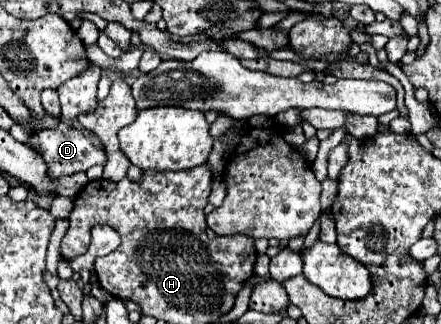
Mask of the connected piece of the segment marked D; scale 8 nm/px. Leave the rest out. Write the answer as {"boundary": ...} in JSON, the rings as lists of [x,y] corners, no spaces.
{"boundary":[[[63,120],[51,130],[41,130],[37,134],[33,134],[29,146],[43,158],[43,162],[49,168],[49,178],[53,178],[53,180],[75,174],[75,172],[87,172],[95,164],[105,164],[105,150],[93,146],[93,142],[87,136],[83,136],[79,130],[75,130],[73,126],[69,126]]]}

